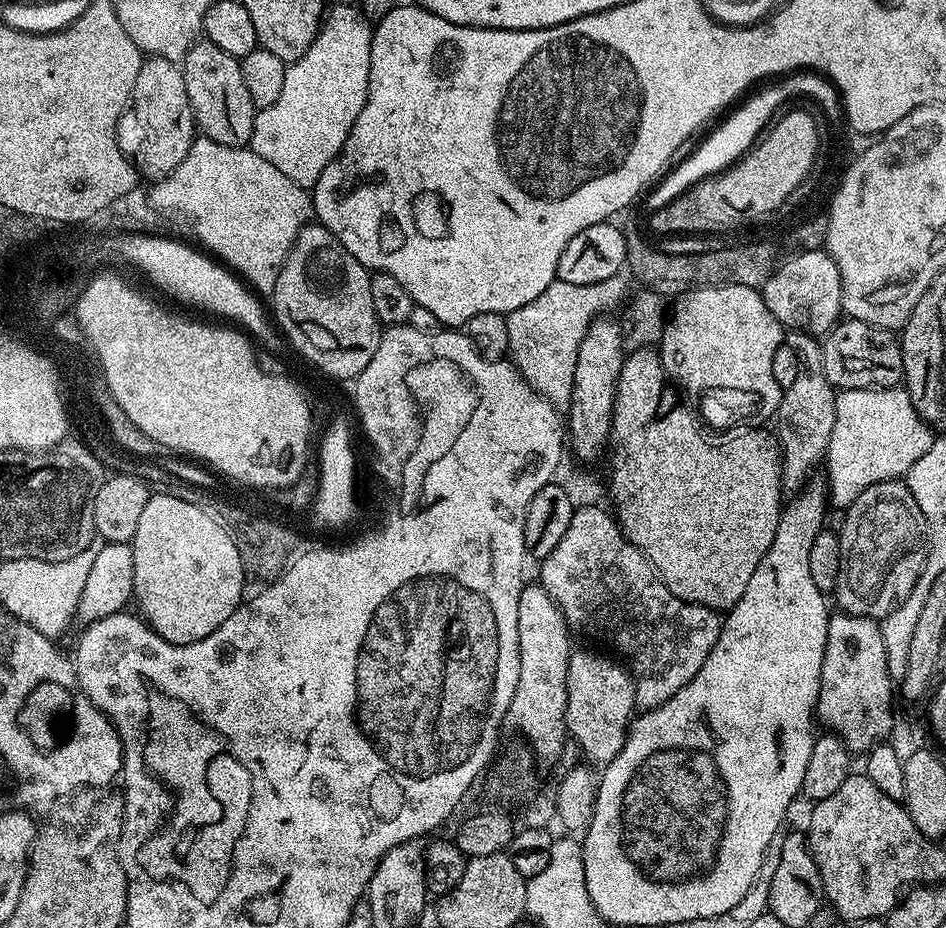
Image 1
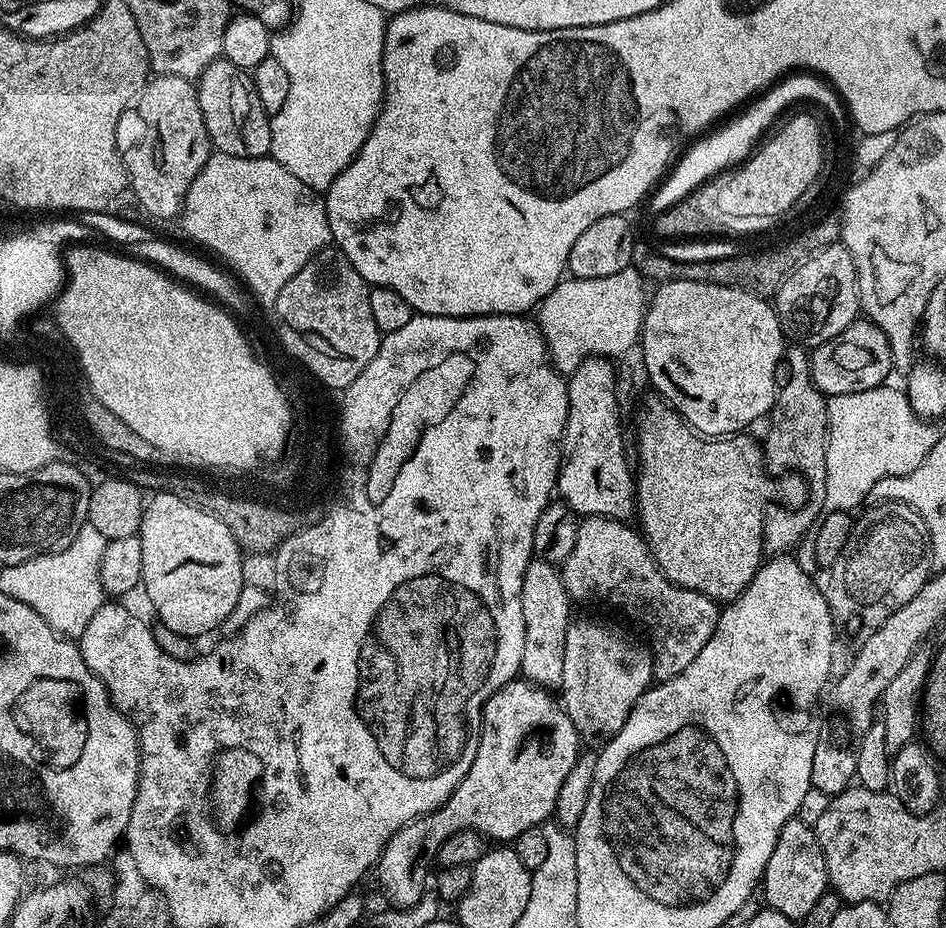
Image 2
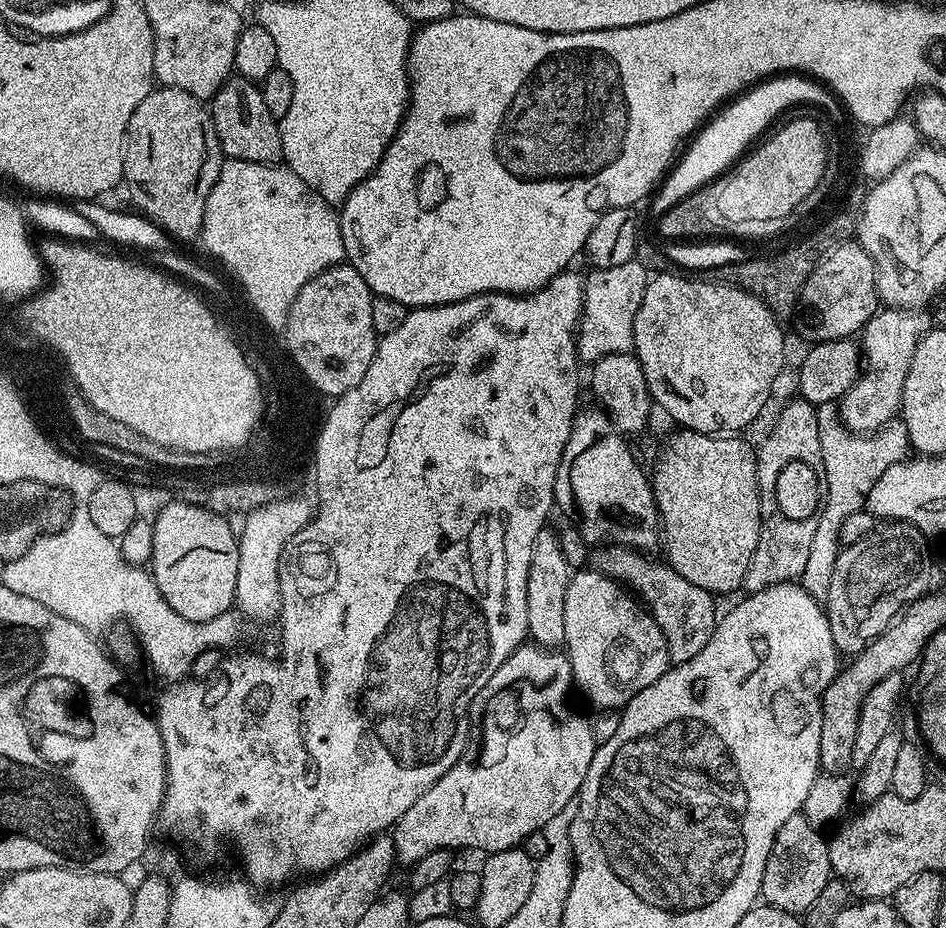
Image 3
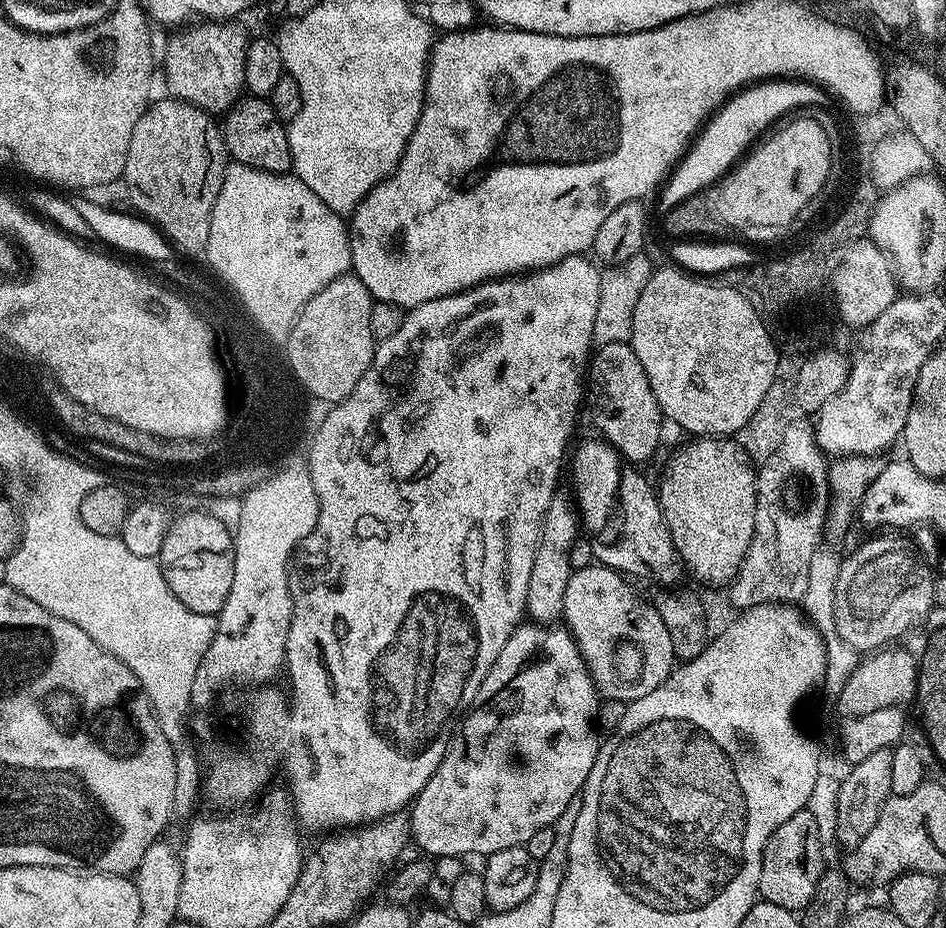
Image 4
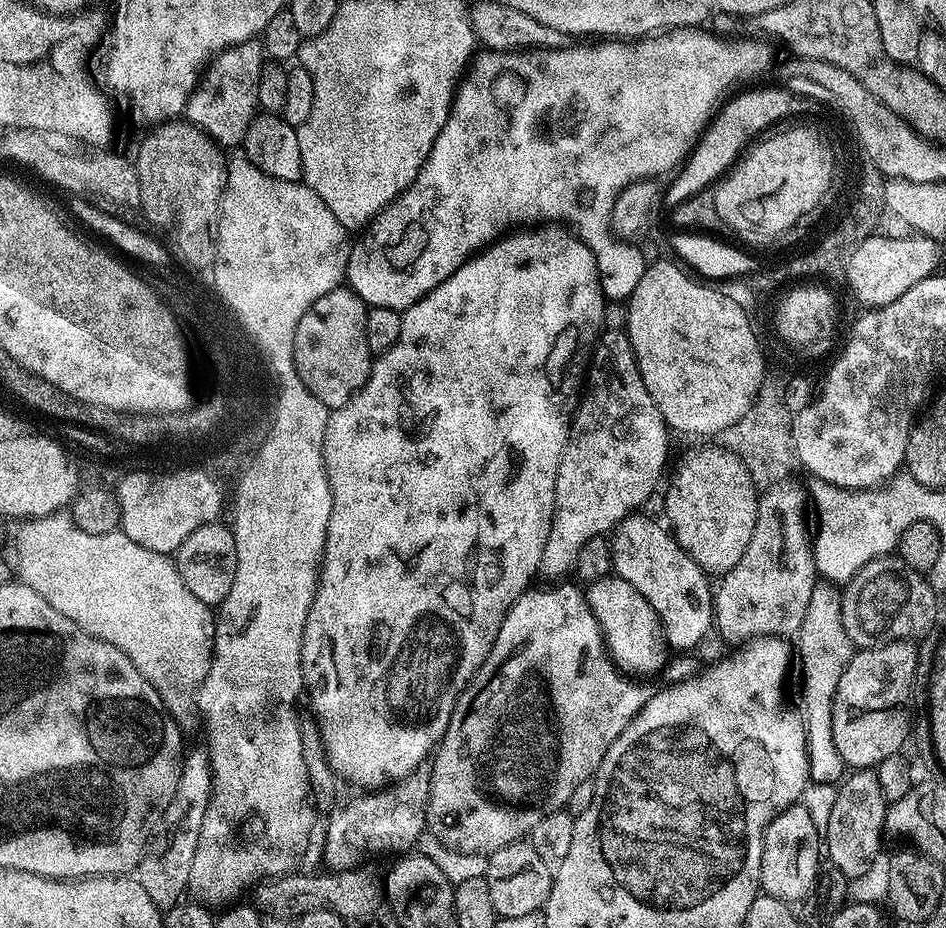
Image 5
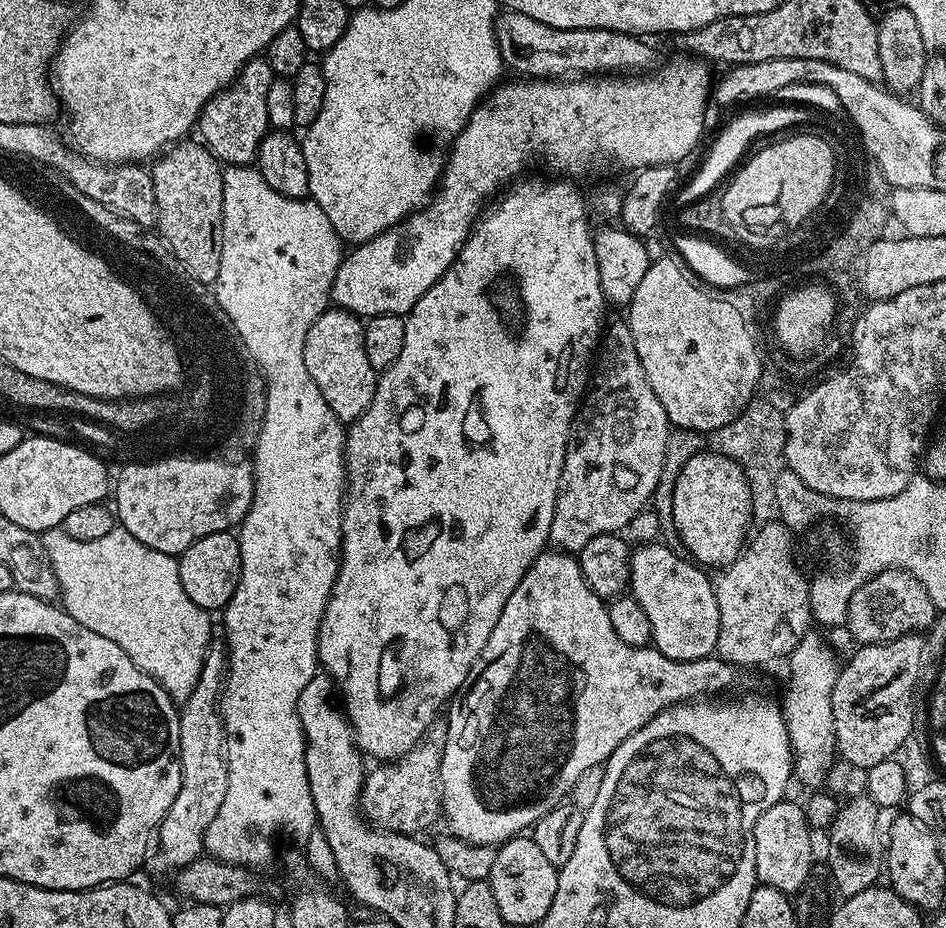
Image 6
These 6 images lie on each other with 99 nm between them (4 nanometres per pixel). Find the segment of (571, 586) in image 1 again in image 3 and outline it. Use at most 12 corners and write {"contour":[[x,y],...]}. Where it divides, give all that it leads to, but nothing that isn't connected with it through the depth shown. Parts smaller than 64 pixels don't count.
{"contour":[[604,546],[594,564],[631,590],[672,664],[702,654],[713,593],[651,555]]}

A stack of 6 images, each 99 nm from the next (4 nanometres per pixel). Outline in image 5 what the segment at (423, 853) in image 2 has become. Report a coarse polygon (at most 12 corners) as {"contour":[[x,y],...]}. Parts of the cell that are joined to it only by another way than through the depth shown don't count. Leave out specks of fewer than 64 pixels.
{"contour":[[577,585],[519,596],[430,760],[452,852],[523,841],[650,692]]}

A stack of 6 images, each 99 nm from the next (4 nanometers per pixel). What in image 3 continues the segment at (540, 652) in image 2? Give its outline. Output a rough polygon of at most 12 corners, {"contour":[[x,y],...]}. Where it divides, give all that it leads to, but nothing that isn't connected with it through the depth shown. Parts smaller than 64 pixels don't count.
{"contour":[[544,527],[532,544],[526,582],[528,636],[564,643],[562,610],[573,569]]}

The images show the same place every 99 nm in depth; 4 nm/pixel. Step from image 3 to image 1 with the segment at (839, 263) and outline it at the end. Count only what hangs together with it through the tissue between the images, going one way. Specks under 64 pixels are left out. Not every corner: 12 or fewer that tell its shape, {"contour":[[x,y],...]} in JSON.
{"contour":[[824,253],[763,284],[785,329],[817,338],[842,316],[838,266]]}

